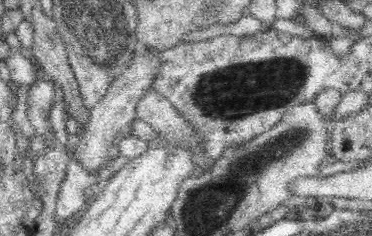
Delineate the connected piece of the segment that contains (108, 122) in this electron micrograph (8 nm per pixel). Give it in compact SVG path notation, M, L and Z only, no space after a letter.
M139 47L123 76L114 80L107 94L90 109L91 116L87 131L79 140L73 140L66 129L68 119L71 117L69 103L62 100L53 104L48 116L52 121L56 139L67 148L68 157L71 157L72 161L79 161L82 168L90 174L102 169L102 165L109 161L110 148L116 141L116 134L126 129L128 123L137 118L136 103L144 97L148 89L153 89L152 81L156 79L158 73L160 73L160 51L154 48Z

